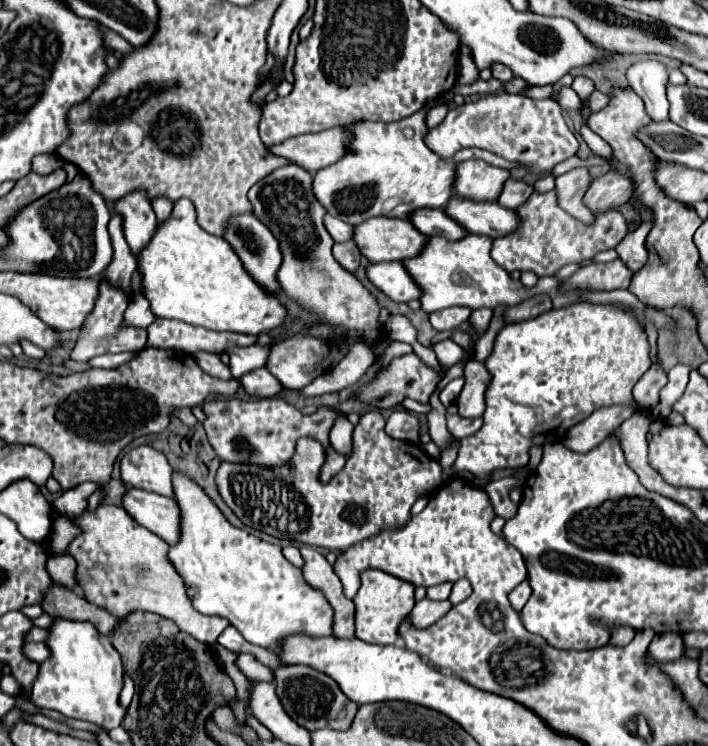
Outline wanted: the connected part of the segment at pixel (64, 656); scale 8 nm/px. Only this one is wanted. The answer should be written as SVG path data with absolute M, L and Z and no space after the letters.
M54 620L46 644L50 648L50 658L40 664L40 674L32 688L32 704L38 708L58 710L70 718L100 724L106 730L120 726L126 716L126 708L120 704L124 668L112 642L92 624Z

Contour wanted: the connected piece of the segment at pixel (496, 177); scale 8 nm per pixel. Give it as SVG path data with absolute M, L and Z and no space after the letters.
M482 160L458 164L456 196L472 202L498 202L504 184L510 180L510 170L490 166Z

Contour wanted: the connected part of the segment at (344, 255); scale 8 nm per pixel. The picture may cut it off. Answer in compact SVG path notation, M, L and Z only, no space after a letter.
M354 240L344 244L334 244L334 258L350 272L356 272L360 266L360 250Z

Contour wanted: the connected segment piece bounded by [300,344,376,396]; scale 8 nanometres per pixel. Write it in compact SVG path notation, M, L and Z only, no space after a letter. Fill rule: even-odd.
M358 344L358 348L352 348L350 356L342 358L342 364L338 364L338 368L334 372L330 372L330 376L318 376L318 380L304 386L300 390L300 394L320 396L326 392L340 392L342 388L356 384L368 372L368 368L374 364L374 360L376 360L374 352L370 348L362 348L362 344Z

